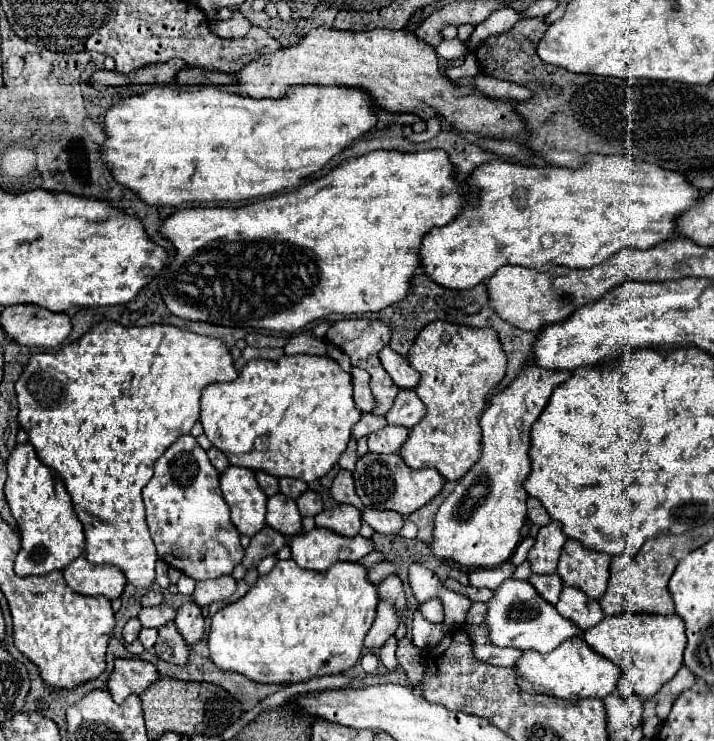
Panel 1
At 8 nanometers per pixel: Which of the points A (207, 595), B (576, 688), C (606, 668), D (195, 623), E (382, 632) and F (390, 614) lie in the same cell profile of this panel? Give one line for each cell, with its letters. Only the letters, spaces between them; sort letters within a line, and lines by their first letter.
A
B C
D
E F

